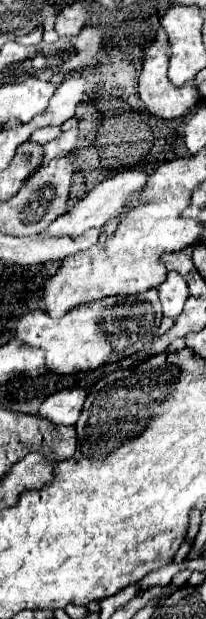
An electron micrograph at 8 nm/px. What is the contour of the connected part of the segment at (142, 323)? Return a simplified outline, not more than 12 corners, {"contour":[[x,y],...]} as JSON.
{"contour":[[158,289],[106,297],[16,337],[74,375],[144,351],[160,327]]}

